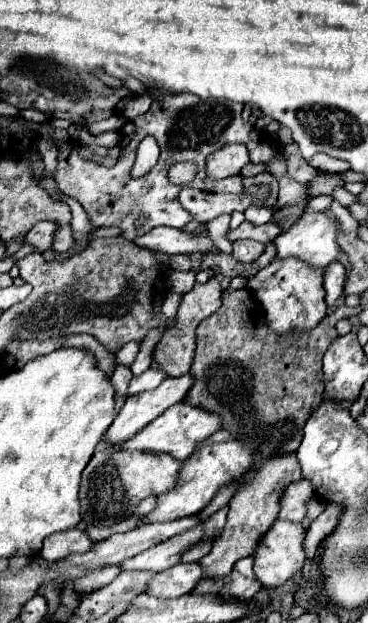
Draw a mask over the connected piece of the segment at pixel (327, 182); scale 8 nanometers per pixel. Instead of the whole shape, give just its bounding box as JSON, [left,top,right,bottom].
[310,173,342,197]

